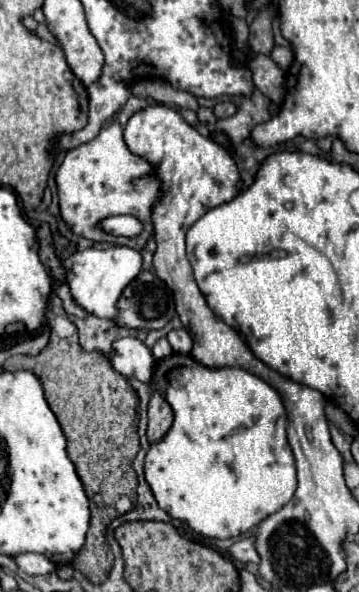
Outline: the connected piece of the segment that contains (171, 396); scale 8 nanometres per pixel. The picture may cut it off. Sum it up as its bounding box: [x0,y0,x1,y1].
[145,354,297,538]

